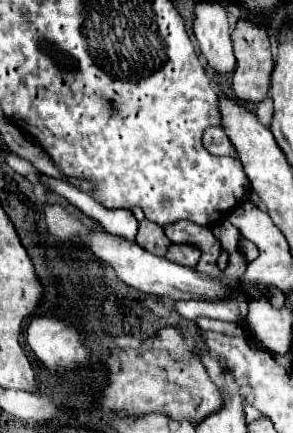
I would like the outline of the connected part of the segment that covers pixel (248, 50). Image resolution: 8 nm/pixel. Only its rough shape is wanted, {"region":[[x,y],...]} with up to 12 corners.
{"region":[[265,29],[233,31],[233,93],[261,103],[275,65]]}

